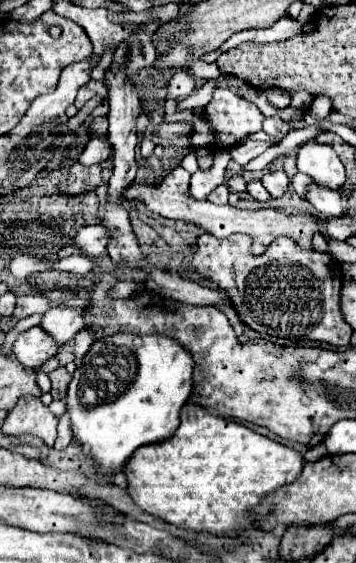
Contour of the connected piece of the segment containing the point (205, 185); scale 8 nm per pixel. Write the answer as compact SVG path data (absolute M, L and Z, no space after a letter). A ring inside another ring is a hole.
M214 154L214 164L208 170L198 170L190 180L190 196L196 200L206 200L208 194L226 182L226 166L230 162L230 154Z

